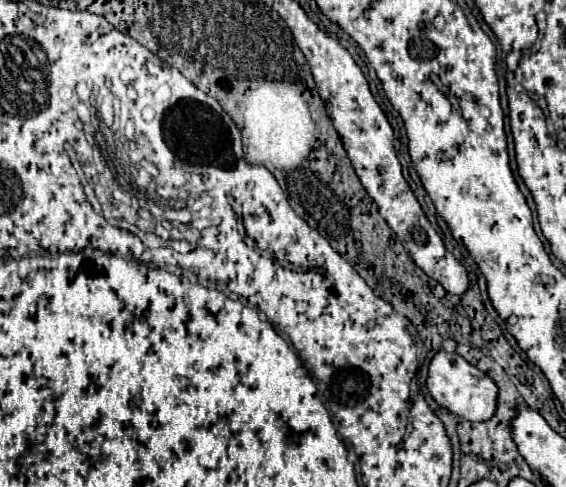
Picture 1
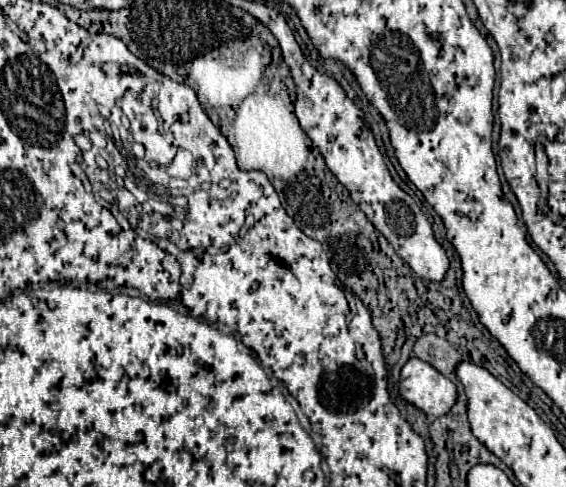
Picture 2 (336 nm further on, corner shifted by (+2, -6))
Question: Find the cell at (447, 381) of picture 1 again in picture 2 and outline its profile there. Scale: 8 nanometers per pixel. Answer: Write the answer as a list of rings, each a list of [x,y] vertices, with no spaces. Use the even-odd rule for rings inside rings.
[[[411,358],[401,370],[401,396],[427,416],[443,416],[455,406],[457,388],[431,364]]]

